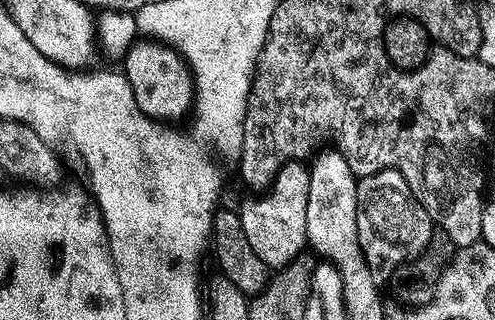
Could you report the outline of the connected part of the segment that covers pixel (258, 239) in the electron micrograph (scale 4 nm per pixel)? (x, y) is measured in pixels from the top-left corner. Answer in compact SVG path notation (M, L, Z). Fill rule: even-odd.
M291 159L275 173L269 186L270 193L263 197L254 197L246 201L242 209L237 210L240 223L244 227L244 235L248 235L248 244L252 251L264 259L267 267L287 265L293 257L307 248L306 220L308 219L308 179L309 168L301 165L301 160Z

